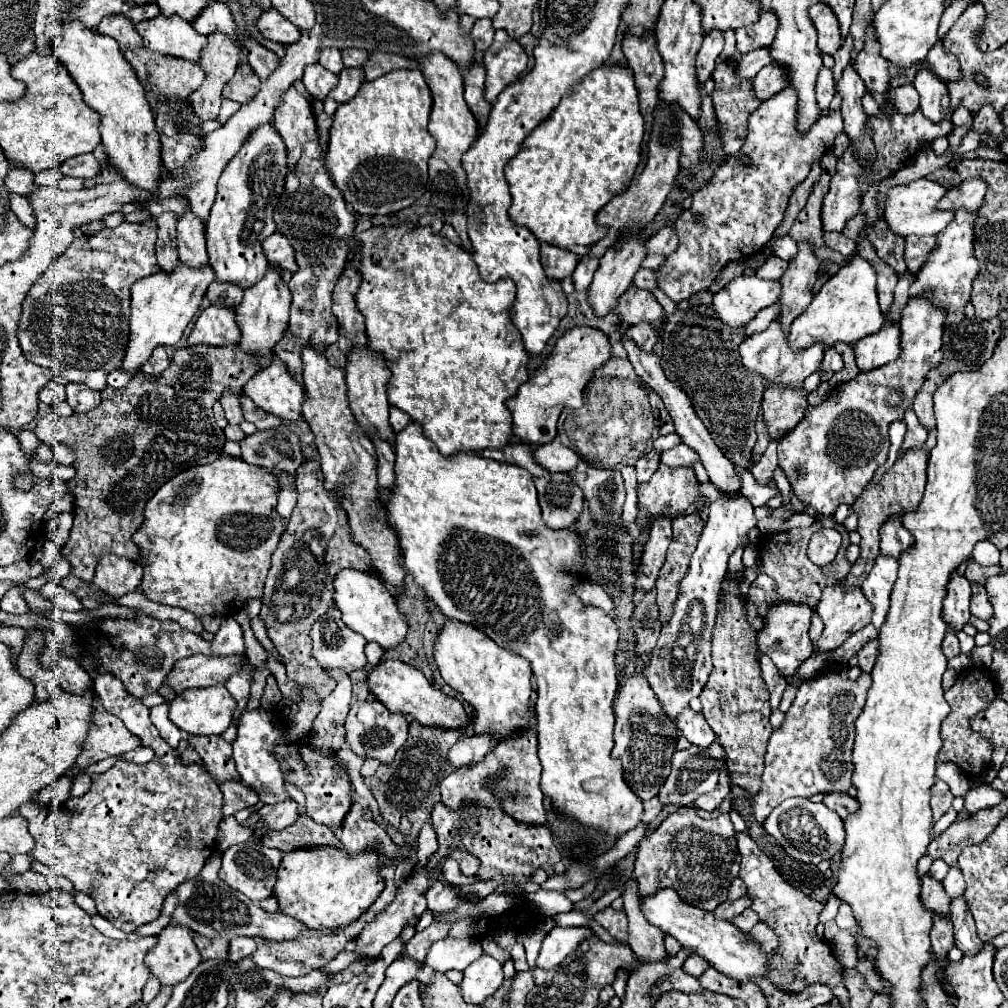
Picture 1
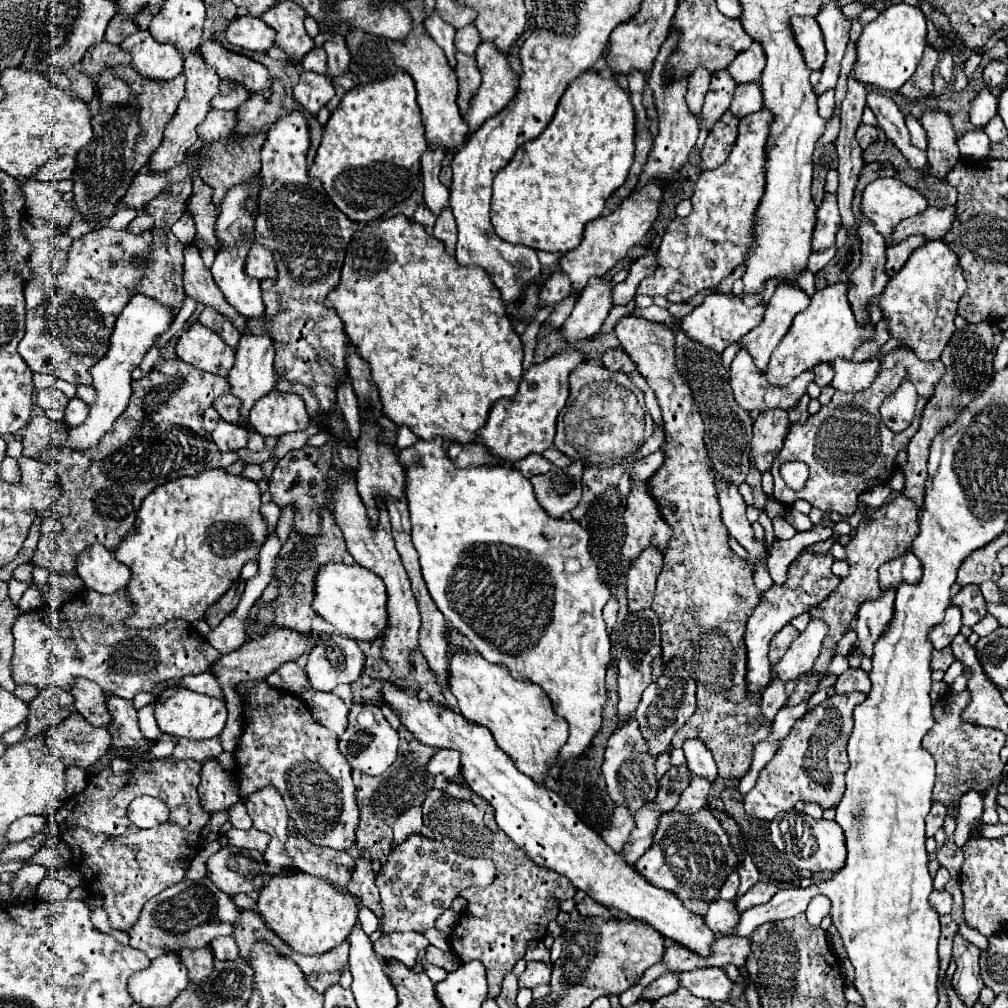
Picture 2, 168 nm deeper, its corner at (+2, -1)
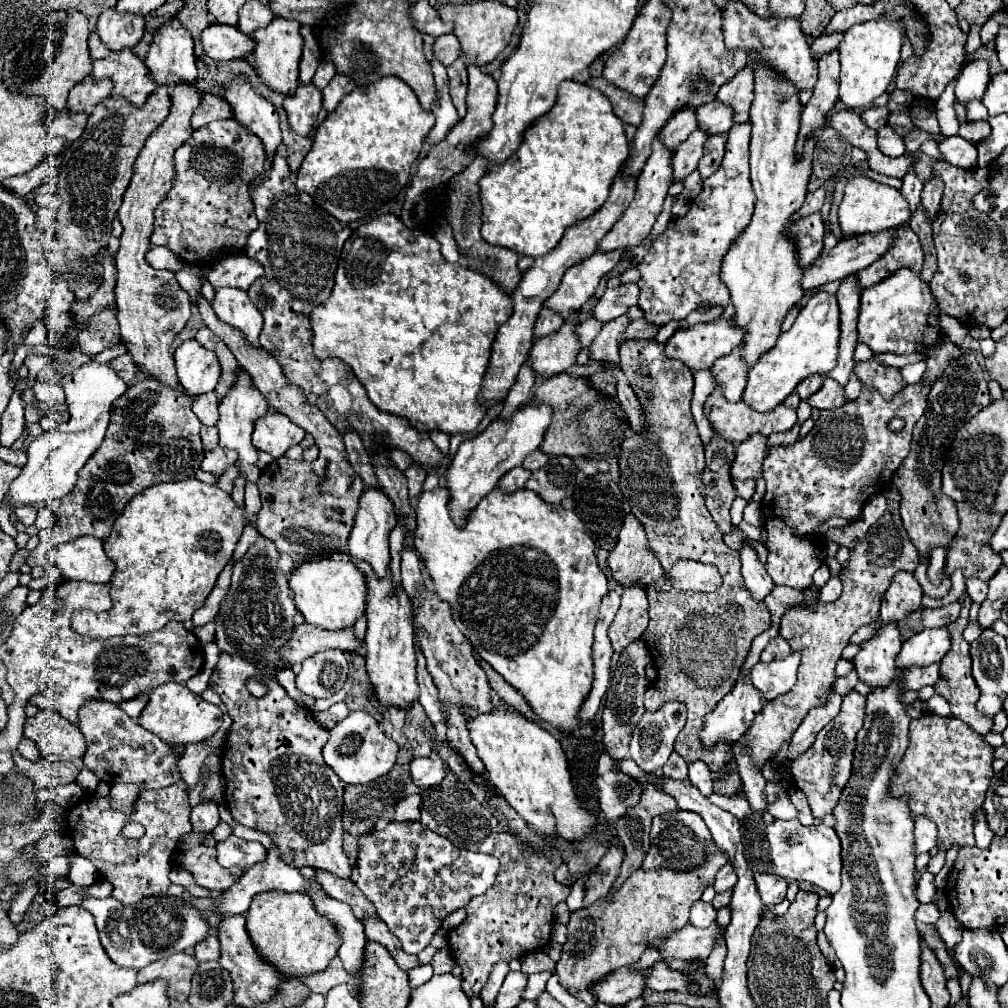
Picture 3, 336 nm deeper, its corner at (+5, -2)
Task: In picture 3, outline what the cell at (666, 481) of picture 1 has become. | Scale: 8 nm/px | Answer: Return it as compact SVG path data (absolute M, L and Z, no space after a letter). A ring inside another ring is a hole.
M631 513L625 515L619 541L609 555L609 567L611 575L621 585L629 585L635 581L651 585L653 581L663 577L659 559L647 547L647 535L643 533L643 525Z

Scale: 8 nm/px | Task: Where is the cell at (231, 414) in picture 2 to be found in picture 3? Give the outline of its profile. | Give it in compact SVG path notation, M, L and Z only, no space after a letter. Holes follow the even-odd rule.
M211 391L211 393L203 393L195 399L193 403L193 413L199 417L199 421L203 425L215 425L219 421L219 413L217 413L217 407L219 407L219 399L217 395Z

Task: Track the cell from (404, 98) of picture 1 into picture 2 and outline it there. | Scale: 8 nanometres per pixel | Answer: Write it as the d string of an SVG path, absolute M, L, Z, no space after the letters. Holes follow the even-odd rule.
M398 70L394 76L376 80L374 84L360 84L342 98L340 106L332 112L328 124L324 126L322 142L308 174L310 178L318 178L322 182L330 200L350 220L370 222L378 220L412 194L420 182L420 156L426 152L426 148L428 144L424 138L424 124L416 102L414 82L410 74Z

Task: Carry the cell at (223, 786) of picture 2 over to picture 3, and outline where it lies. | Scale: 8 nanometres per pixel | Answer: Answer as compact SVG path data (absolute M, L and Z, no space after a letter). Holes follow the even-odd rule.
M213 799L201 801L191 811L191 823L193 823L193 831L211 833L211 829L219 823L219 803L213 803Z

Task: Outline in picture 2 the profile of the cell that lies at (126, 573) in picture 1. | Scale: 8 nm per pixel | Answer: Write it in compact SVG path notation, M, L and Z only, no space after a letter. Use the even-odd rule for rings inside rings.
M98 542L78 554L76 574L82 578L86 588L106 594L114 590L124 590L126 582L130 582L132 576L130 570L124 564L120 564L112 556L112 552Z

